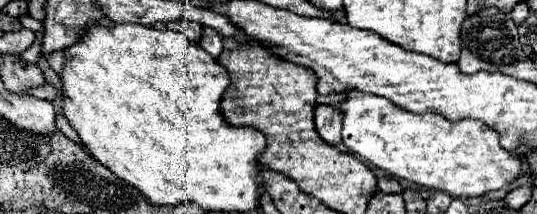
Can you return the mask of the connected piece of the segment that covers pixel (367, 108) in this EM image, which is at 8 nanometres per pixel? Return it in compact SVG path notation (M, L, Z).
M349 92L341 102L339 110L343 112L343 144L349 152L357 154L361 160L413 184L441 190L451 196L483 196L489 190L499 190L515 182L521 172L521 160L499 146L497 132L489 130L483 122L461 120L449 122L439 114L415 114L393 106L385 98L375 98L373 94Z

